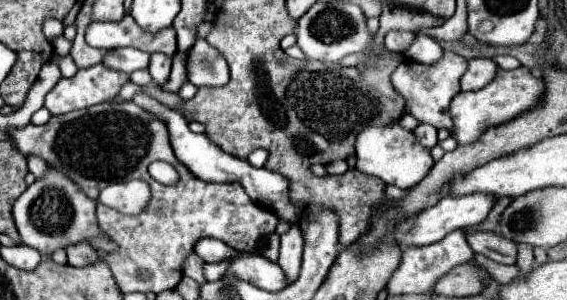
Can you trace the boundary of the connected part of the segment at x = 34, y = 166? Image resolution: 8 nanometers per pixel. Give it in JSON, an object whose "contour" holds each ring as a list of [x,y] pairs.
{"contour":[[[29,157],[27,163],[29,163],[29,171],[37,177],[37,181],[45,177],[45,173],[47,173],[47,165],[45,165],[45,161],[41,161],[41,157]]]}

